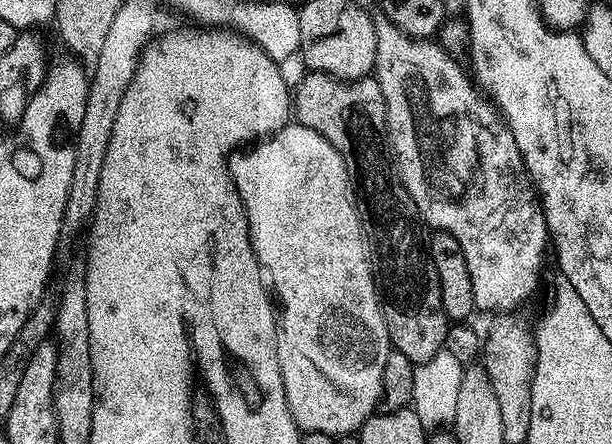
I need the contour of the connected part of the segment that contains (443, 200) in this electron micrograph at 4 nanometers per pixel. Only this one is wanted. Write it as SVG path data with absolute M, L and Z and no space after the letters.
M381 18L377 22L374 77L382 89L382 97L386 105L386 113L388 114L386 139L390 144L391 154L394 156L394 166L400 176L400 182L410 193L421 220L429 228L432 226L432 229L436 231L446 232L450 237L454 237L454 241L458 241L458 245L462 245L462 257L466 257L466 269L470 269L470 281L474 285L476 311L480 313L482 311L512 311L515 307L522 306L535 293L536 286L540 283L540 266L544 263L544 250L549 250L550 247L548 226L546 225L542 200L532 185L532 178L528 176L528 170L522 161L522 153L518 149L507 123L504 122L495 106L474 86L469 72L465 68L464 71L436 44L436 41L412 39L386 18Z

